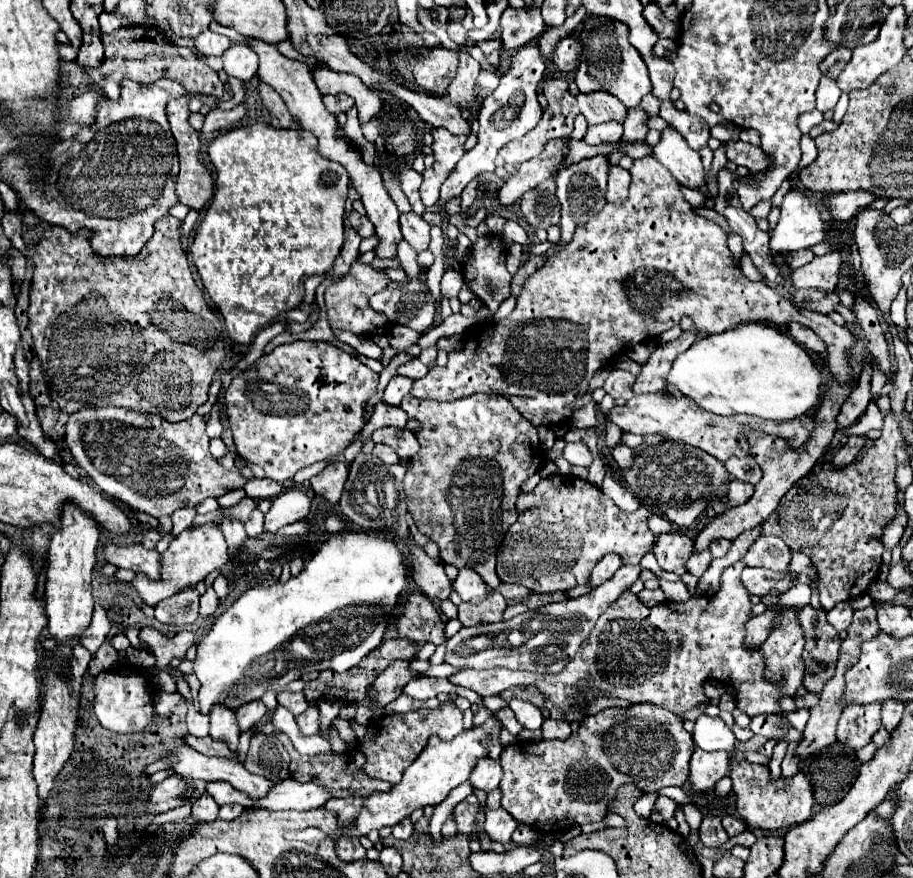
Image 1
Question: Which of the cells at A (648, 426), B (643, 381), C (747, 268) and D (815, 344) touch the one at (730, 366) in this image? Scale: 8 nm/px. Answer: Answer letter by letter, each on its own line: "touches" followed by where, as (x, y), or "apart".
A: touches (739, 413)
B: touches (674, 360)
C: apart
D: touches (798, 342)

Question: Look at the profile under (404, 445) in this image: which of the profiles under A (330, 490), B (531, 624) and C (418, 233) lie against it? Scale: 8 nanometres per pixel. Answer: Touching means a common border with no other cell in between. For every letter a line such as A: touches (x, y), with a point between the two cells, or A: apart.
A: apart
B: apart
C: apart

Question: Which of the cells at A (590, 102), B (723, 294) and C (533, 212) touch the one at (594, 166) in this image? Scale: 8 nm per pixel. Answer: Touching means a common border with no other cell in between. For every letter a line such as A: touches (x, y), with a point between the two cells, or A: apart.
A: apart
B: touches (582, 224)
C: touches (558, 199)

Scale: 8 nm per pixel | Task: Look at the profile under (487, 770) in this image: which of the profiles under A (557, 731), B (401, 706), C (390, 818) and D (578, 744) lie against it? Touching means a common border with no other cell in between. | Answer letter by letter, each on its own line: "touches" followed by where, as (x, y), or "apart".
A: apart
B: apart
C: touches (476, 766)
D: touches (502, 773)

